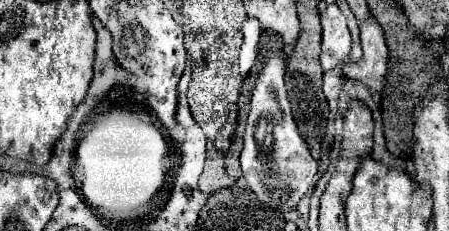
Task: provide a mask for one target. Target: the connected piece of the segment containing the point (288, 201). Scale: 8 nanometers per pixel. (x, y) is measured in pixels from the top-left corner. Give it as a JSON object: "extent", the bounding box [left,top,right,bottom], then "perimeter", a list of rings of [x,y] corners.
{"extent":[241,53,317,213],"perimeter":[[[267,53],[263,57],[263,69],[251,93],[251,111],[247,117],[247,129],[241,151],[241,169],[249,189],[257,195],[261,203],[275,209],[279,207],[281,213],[293,209],[301,201],[317,173],[317,161],[311,157],[311,151],[305,139],[301,137],[291,111],[283,79],[285,61],[285,53]]]}

